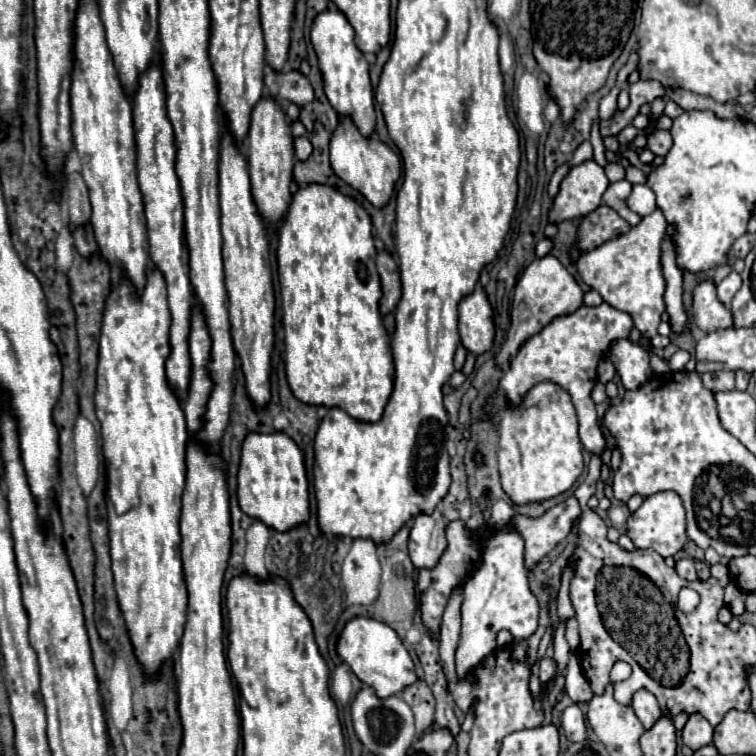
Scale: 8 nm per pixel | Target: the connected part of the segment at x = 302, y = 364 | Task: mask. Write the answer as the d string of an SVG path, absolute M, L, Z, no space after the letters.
M303 185L293 193L289 211L279 227L279 245L277 245L277 265L279 265L279 285L281 285L281 307L283 307L283 329L285 329L285 369L287 381L293 395L309 405L325 405L325 407L341 407L351 417L359 421L379 421L385 409L385 401L393 391L393 359L389 357L389 337L385 333L381 313L379 313L379 299L381 299L381 283L375 269L375 245L371 235L371 217L367 211L353 199L343 195L339 189L331 185Z

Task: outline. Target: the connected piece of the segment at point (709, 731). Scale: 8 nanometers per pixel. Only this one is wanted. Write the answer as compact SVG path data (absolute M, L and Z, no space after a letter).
M691 715L683 729L683 743L695 751L709 745L711 739L713 739L713 727L709 725L709 721L701 715Z

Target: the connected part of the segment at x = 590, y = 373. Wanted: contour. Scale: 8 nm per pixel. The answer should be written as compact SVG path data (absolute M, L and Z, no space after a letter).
M603 303L601 307L579 307L575 313L553 319L543 331L529 337L519 353L511 359L509 369L499 381L499 391L495 397L487 399L487 409L493 415L501 415L503 399L511 401L513 405L519 405L521 397L537 383L541 381L553 381L559 383L563 389L569 391L577 417L579 417L579 437L587 451L601 455L605 449L605 437L601 433L601 427L597 423L597 411L595 403L591 399L591 389L597 379L597 363L599 357L609 349L609 345L617 339L629 337L629 331L633 327L633 321L629 313L623 313L619 309L611 309L611 305Z

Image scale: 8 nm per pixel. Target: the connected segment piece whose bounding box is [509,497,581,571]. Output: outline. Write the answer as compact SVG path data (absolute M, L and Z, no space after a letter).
M567 497L563 503L547 509L541 517L513 515L509 525L525 539L527 571L533 571L539 559L543 559L559 541L567 537L579 515L581 507L575 497Z

